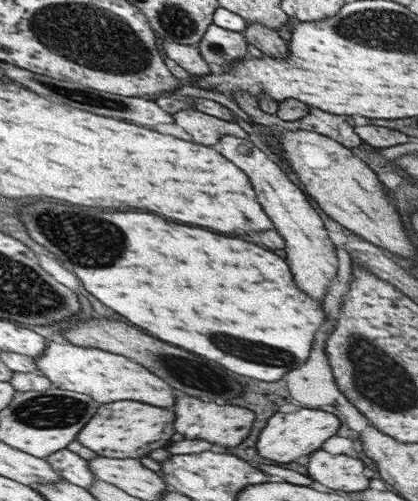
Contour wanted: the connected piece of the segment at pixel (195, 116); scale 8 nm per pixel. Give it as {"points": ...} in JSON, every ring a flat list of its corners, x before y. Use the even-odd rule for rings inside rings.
{"points":[[178,111,172,115,175,123,183,127,193,141,203,145,215,145,222,135,235,135,245,138,245,131,236,122,215,119,209,115,203,115,199,111]]}

